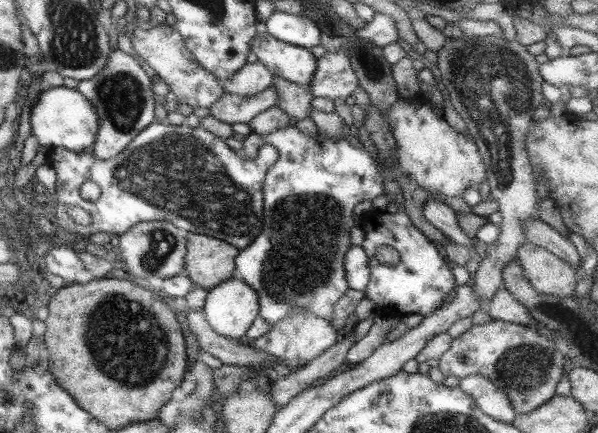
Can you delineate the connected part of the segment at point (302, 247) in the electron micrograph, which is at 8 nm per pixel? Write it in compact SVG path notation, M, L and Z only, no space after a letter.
M289 125L261 136L251 132L243 143L240 154L248 160L257 158L260 144L277 149L279 157L267 170L263 180L262 230L235 256L235 270L238 270L239 278L258 295L260 316L270 325L268 330L278 321L284 321L286 315L294 309L306 309L312 315L331 322L336 303L349 290L345 275L345 254L351 247L349 233L356 223L355 206L363 200L373 200L383 194L383 173L360 140L348 134L340 140L330 140L319 129L314 136L308 136Z

